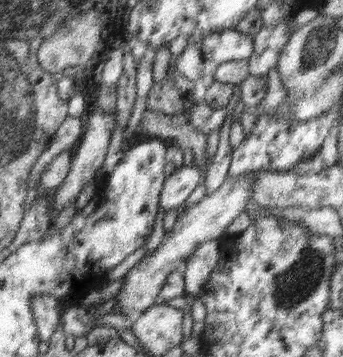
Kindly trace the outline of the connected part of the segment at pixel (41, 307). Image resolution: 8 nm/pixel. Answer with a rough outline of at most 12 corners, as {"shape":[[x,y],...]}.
{"shape":[[53,295],[33,297],[37,337],[49,341],[59,325]]}

